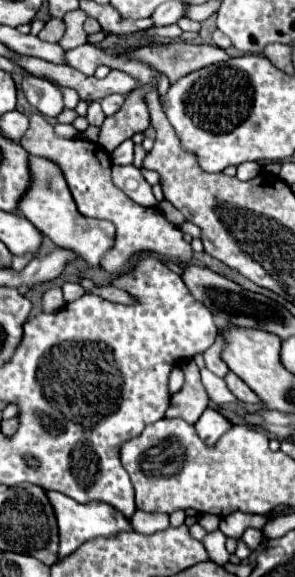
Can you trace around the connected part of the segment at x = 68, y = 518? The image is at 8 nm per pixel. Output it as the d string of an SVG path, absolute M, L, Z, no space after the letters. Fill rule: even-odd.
M47 491L47 497L51 499L51 505L55 507L55 515L59 521L59 535L61 535L59 559L63 559L63 555L69 555L71 551L75 551L87 539L115 537L123 531L133 531L131 521L123 513L115 511L115 507L109 507L107 503L77 503L59 491Z

